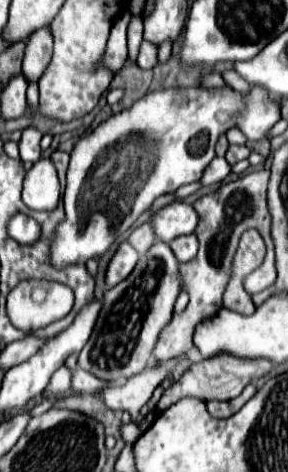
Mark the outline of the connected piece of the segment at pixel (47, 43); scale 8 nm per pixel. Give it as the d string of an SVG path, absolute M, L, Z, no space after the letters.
M41 28L27 40L27 50L23 58L23 76L29 84L37 84L43 76L53 52L53 38L49 28Z

